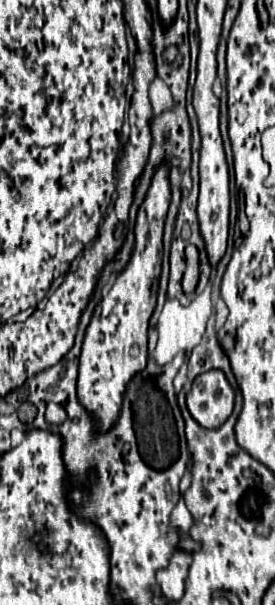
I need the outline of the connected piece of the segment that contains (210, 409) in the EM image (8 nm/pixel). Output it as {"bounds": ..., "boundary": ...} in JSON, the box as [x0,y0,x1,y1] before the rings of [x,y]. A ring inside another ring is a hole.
{"bounds":[186,369,234,429],"boundary":[[[212,369],[198,375],[186,395],[190,415],[206,429],[218,429],[232,415],[234,389],[224,371]]]}

